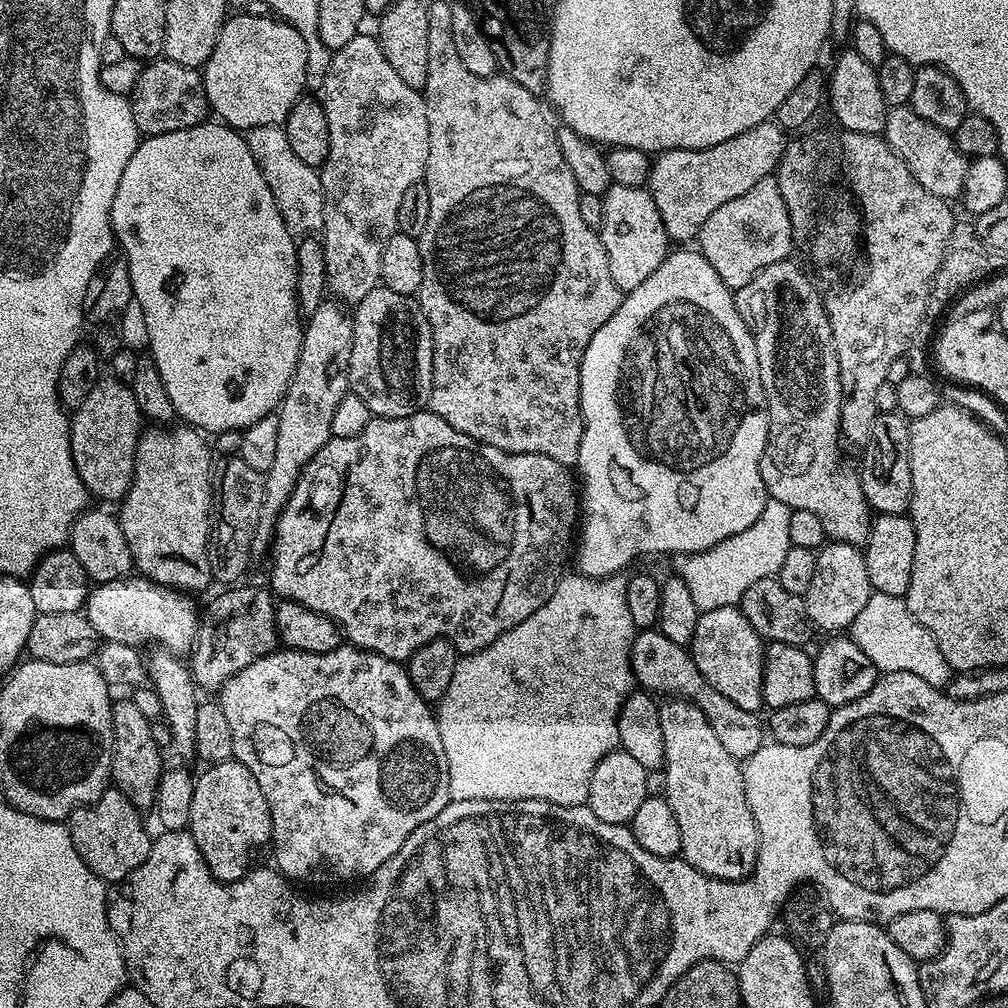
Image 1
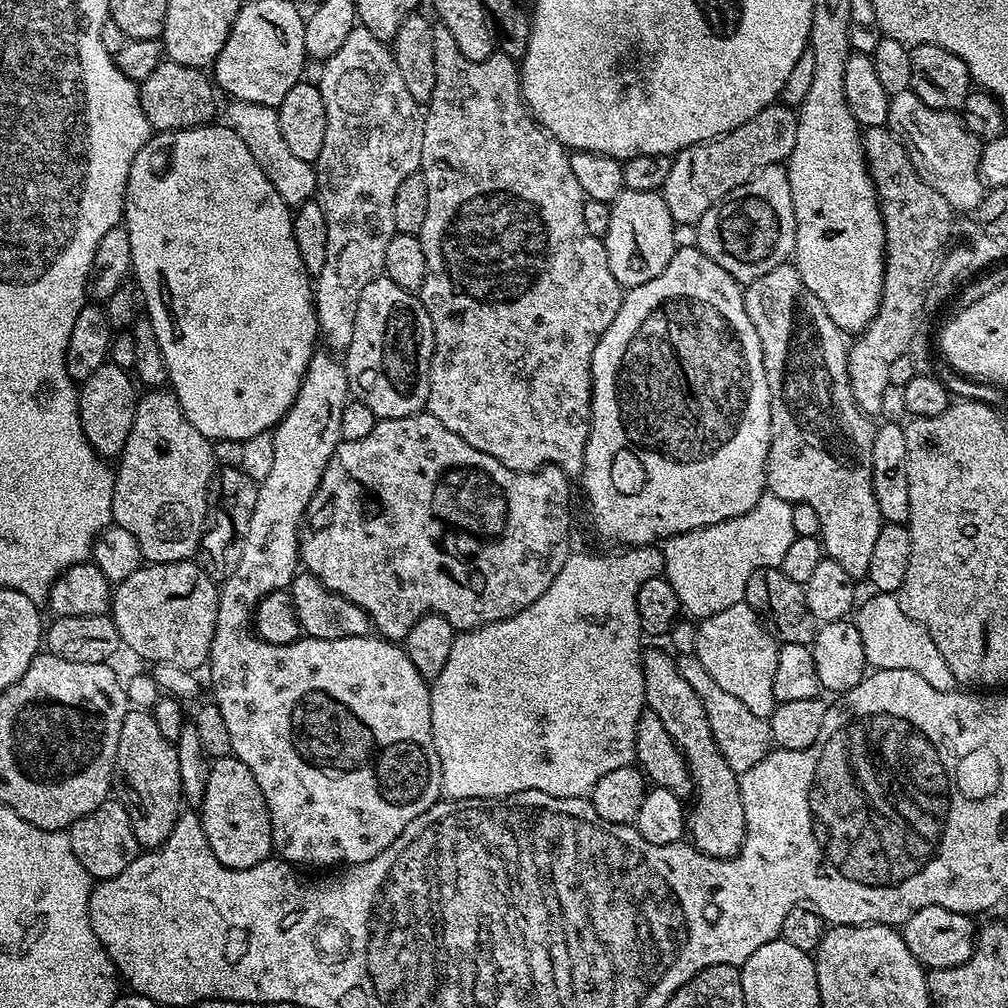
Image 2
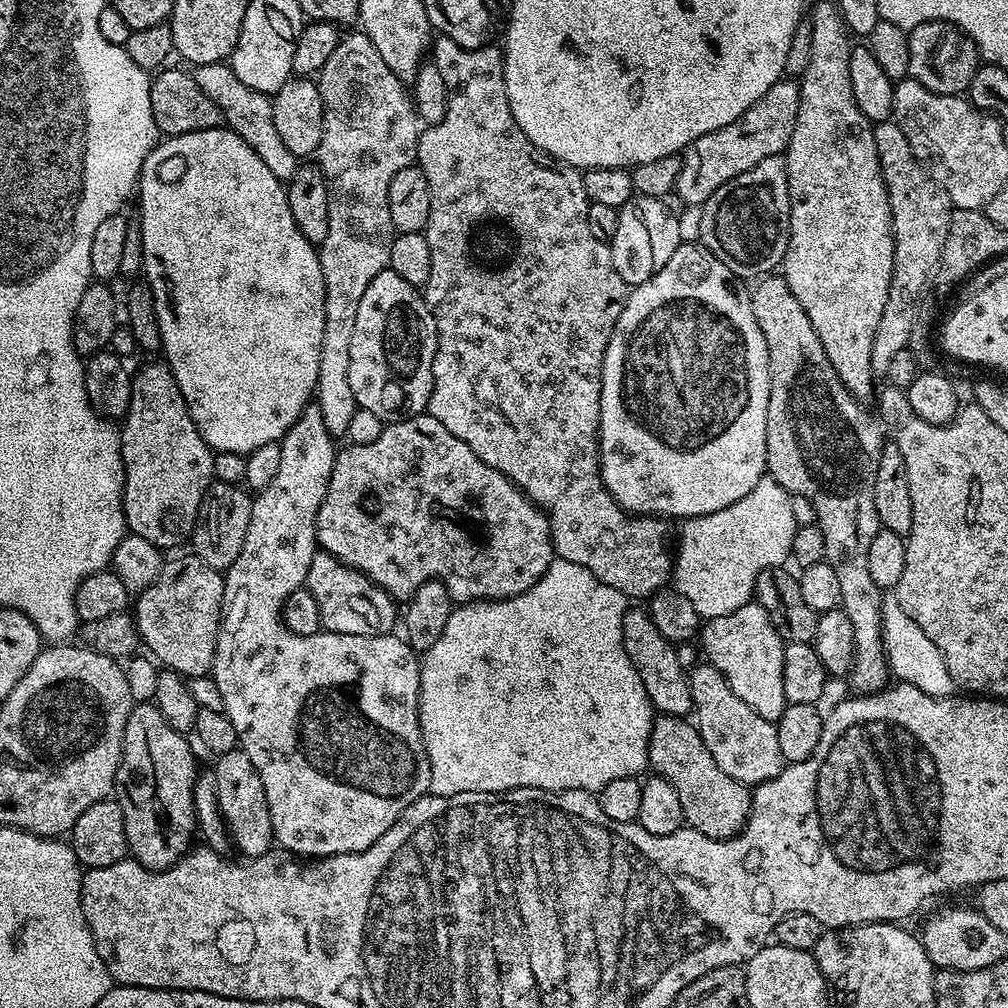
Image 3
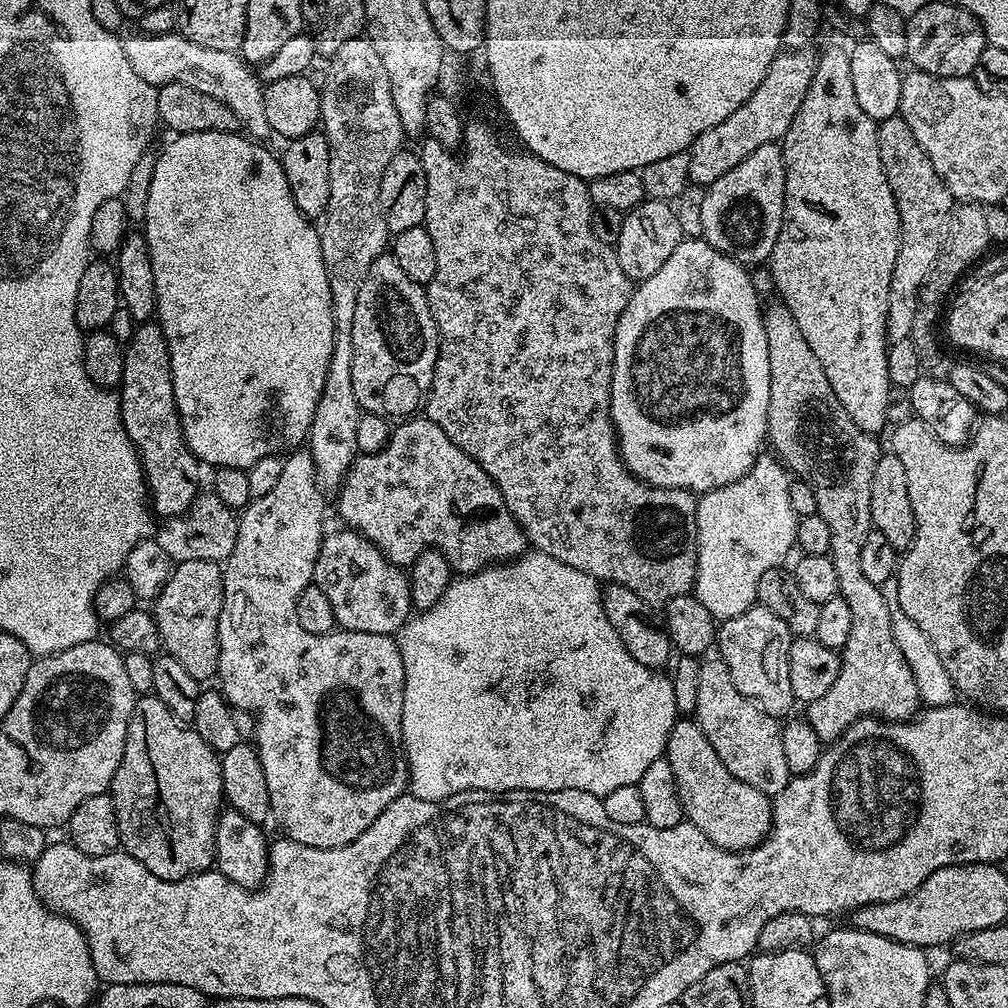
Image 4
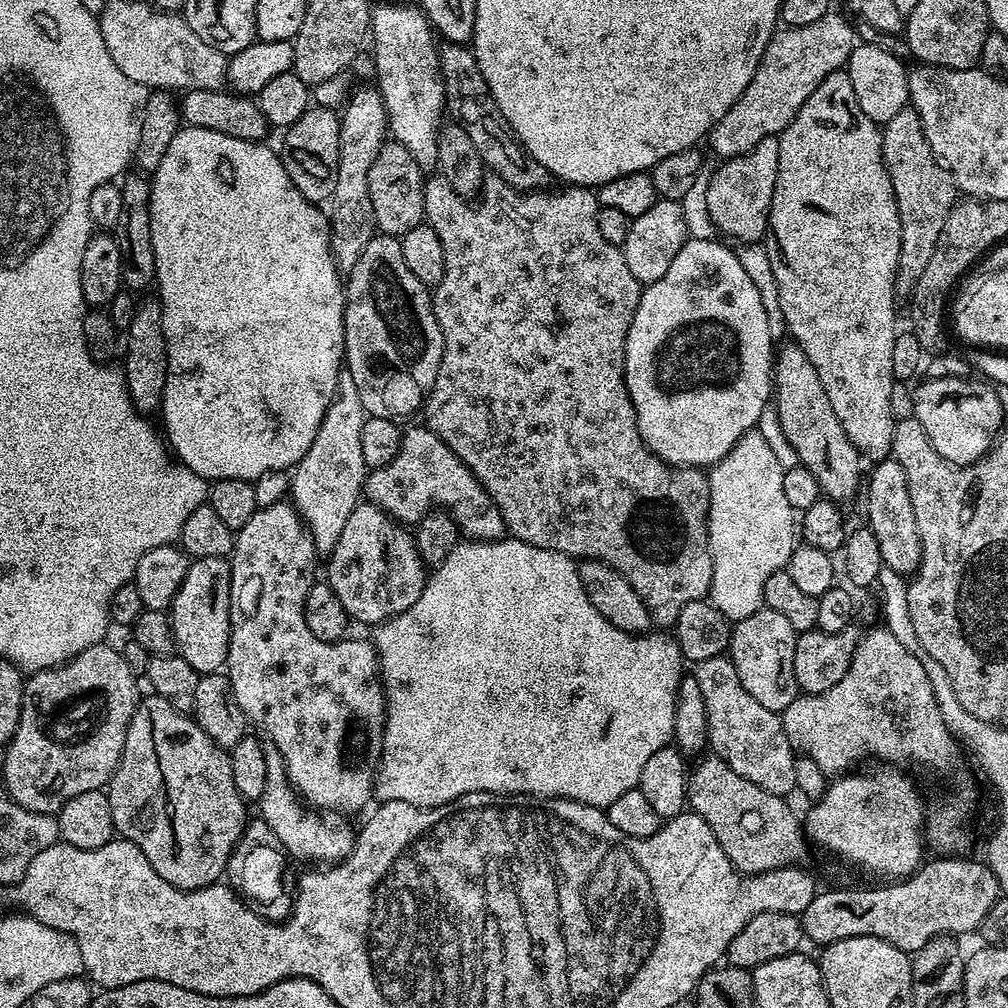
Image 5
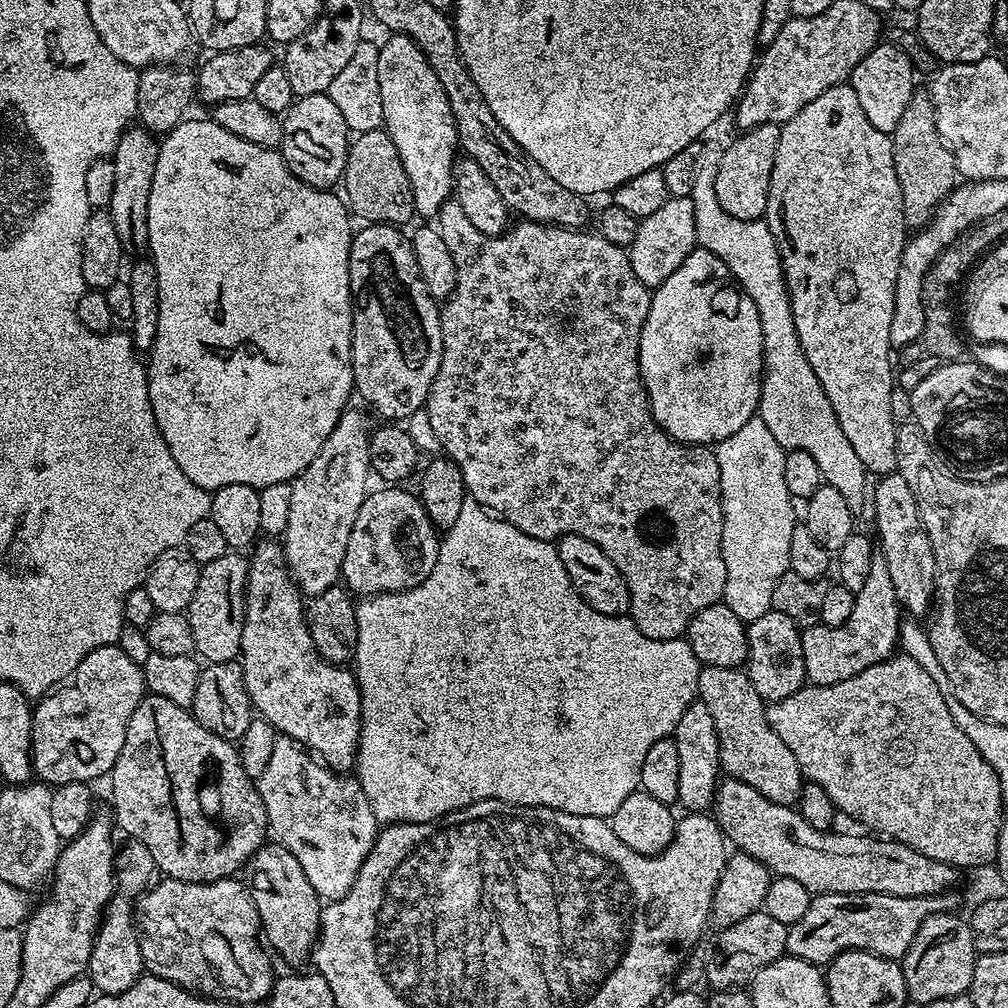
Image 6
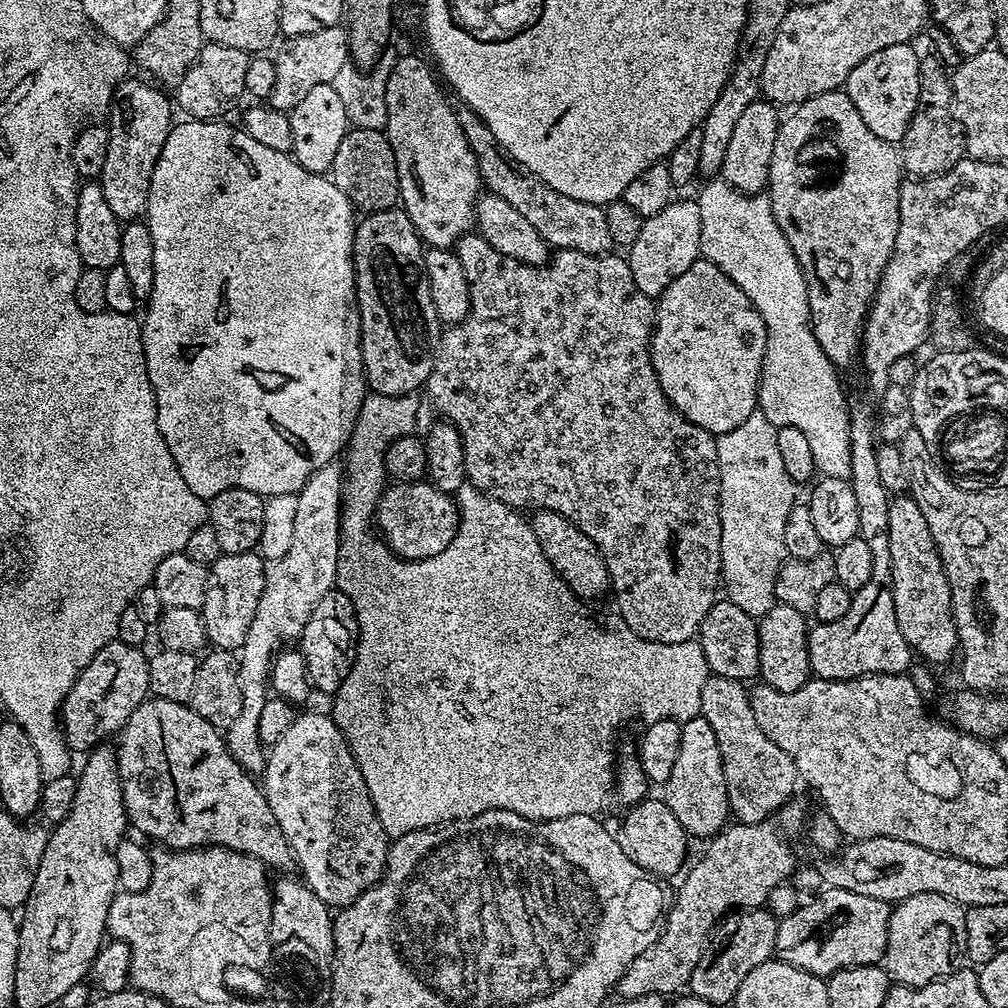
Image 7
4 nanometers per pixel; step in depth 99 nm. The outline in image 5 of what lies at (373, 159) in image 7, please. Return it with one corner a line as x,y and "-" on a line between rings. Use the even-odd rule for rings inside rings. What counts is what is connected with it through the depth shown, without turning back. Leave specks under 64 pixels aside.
389,139
378,150
374,166
370,166
368,185
370,186
370,206
376,219
376,227
385,236
405,236
414,226
425,223
424,182
425,169
414,162
414,154
406,150
397,140

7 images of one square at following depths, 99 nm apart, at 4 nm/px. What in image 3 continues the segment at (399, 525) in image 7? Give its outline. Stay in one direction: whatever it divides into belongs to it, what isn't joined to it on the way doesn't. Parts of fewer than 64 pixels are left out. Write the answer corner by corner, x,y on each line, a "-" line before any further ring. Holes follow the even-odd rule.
317,550
310,562
306,587
318,602
320,627
334,634
387,636
398,624
398,604
389,592
384,592
370,578
346,566
329,552

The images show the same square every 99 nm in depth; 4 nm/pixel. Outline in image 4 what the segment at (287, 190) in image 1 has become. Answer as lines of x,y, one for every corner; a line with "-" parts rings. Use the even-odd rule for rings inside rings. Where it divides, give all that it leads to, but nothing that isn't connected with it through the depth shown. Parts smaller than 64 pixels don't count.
179,30
137,35
124,40
124,49
138,78
146,78
146,82
157,86
170,82
186,82
186,86
194,86
194,90
202,90
202,94
210,94
210,98
226,102
226,106
230,106
230,110
238,114
241,129
251,139
264,142
267,141
267,136
273,135
270,122
266,122
264,84
243,56
235,52
198,46
198,42
186,38

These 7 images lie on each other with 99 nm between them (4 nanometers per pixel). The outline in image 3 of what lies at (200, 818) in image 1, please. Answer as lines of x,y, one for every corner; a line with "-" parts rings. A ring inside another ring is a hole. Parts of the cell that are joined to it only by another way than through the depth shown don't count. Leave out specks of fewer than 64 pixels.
237,747
215,757
214,763
218,807
224,823
228,825
234,848
237,848
244,858
266,854
274,844
270,810
266,806
266,790
262,786
262,778
258,778
258,770
254,770
254,762
250,762
250,758
246,758
246,754

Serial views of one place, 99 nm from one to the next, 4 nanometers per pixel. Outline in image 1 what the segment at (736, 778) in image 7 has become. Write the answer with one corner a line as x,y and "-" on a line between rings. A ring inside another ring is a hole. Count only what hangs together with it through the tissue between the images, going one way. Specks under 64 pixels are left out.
640,630
632,640
630,662
635,683
641,689
652,690
657,684
662,691
668,692
664,694
697,704
702,714
706,714
710,726
714,726
714,734
718,734
722,747
734,759
743,762
766,743
765,721
759,720
761,717
755,712
742,710
742,706
734,706
734,702
730,702
726,694
718,694
718,690
714,690
714,686
710,686
710,682
702,678
698,666
694,666
691,651
685,645
670,642
670,638
666,638
666,634
659,630

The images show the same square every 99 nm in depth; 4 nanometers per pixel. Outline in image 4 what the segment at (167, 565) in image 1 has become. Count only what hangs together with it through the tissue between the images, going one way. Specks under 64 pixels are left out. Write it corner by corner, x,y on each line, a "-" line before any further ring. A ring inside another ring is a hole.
141,323
136,333
128,339
118,395
124,429
140,455
140,465
144,468
144,483
148,485
153,513
157,517
183,517
190,502
194,502
197,492
201,491
202,465
188,449
182,434
182,422
174,402
170,350
166,334
160,329
159,323

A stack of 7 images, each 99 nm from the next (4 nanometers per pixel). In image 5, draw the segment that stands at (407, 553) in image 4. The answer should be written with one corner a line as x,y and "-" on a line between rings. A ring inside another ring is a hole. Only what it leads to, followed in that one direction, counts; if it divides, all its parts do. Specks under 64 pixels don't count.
426,426
407,429
404,432
402,446
398,454
394,454
393,461
367,473
363,495
371,503
377,504
382,511
387,512
393,520
405,526
419,524
427,512
436,509
450,513
456,527
469,540
502,540
506,536
504,519
498,506
494,506
490,494
486,494
486,490
462,462
462,458
458,458
458,454
454,454
454,450
450,450
450,446
446,446
446,442
442,442
442,438
438,438
438,434
434,434

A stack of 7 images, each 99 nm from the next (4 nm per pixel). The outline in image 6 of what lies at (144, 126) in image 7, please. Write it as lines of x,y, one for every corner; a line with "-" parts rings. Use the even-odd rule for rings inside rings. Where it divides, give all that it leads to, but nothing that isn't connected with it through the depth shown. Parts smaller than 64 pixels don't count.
130,126
120,136
116,149
110,157
114,166
114,194
110,194
107,206
108,217
114,222
114,230
118,230
118,242
122,242
125,253
143,253
148,246
148,203
150,202
150,186
154,186
154,166
158,166
160,140
153,133
141,126

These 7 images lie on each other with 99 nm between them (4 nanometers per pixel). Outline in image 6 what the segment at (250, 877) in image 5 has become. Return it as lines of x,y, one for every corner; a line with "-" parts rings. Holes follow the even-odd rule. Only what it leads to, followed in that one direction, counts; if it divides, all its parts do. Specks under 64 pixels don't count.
268,842
255,852
246,868
252,871
250,891
267,947
284,960
307,961
320,939
322,901
314,886
310,886
310,878
302,874
298,858
280,843

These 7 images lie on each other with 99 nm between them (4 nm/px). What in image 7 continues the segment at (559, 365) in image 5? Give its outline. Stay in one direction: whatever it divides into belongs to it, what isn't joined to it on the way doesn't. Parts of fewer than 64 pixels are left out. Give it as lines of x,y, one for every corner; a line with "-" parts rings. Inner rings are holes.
469,234
467,236
460,237
454,245
454,251
456,253
456,257
458,258
458,262
462,262
462,270
466,270
466,282
470,286
470,310
462,322
449,324
443,329
443,331
441,331
440,341
436,347
434,366
430,370
430,378
428,379
426,385
426,393
428,392
429,398
432,399
433,406
440,411
439,415
443,417
443,419
448,420
451,424
454,424
460,432
460,437
464,443
464,465
466,466
466,474
468,475
467,483
473,484
473,486
475,486
478,490
487,492
489,496
498,498
502,501
502,503
508,504
510,507
517,510
525,510
524,508
529,507
528,509
532,510
557,512
558,514
562,514
562,518
566,518
570,522
574,522
574,526
578,526
578,530
582,530
582,534
586,534
586,538
590,538
590,542
594,542
594,546
598,546
598,550
602,554
602,558
608,567
610,592
613,597
616,595
616,608
620,611
621,616
619,619
622,621
623,627
634,630
634,634
638,634
638,638
646,638
650,642
666,642
667,644
673,644
674,642
686,642
687,640
693,639
693,637
699,633
702,618
706,618
708,611
710,611
710,609
712,609
717,602
718,593
716,593
716,591
718,591
719,588
721,591
722,588
722,532
718,532
718,554
716,554
716,552
710,552
710,554
704,554
704,556
700,554
700,558
702,558
702,560
700,560
700,562
702,562
702,564
700,564
700,568
686,568
686,562
688,562
688,560
684,560
686,556
684,556
684,554
680,554
680,556
682,556
682,562
684,562
684,566
680,566
680,570
670,570
670,574
668,574
666,570
660,570
660,556
662,556
662,554
668,550
668,546
670,546
670,542
666,542
666,540
668,540
668,522
666,522
666,518
664,518
664,512
666,512
670,506
676,506
676,504
680,506
680,494
678,494
678,490
672,486
670,476
666,474
666,470
668,470
668,466
664,466
664,458
666,458
666,456
662,456
662,458
660,458
660,456
658,456
658,450
660,450
660,446
664,446
664,444
666,444
666,438
668,438
668,440
698,440
698,442
716,442
716,436
711,432
702,430
702,426
691,424
689,420
685,420
683,414
680,413
677,408
672,407
671,402
669,402
666,398
666,394
658,382
658,374
652,365
651,350
652,329
656,322
656,308
654,307
653,297
642,294
642,290
638,290
638,286
634,282
634,274
630,274
630,266
628,265
627,259
620,254
591,256
590,254
582,254
578,250
566,250
565,248
561,248
551,257
551,259
549,259
547,264
520,264
514,258
506,258
502,254
498,254
498,250
494,250
494,246
490,246
490,242
486,242
481,236
479,236
479,234

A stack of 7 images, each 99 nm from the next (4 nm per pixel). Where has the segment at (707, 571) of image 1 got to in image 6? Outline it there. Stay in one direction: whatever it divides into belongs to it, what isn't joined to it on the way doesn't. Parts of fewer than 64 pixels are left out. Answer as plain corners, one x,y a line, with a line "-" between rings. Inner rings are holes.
757,414
749,418
739,430
734,430
730,438
715,445
714,451
720,471
720,505
724,511
722,558
726,562
726,586
723,603
728,604
740,620
751,622
772,611
774,586
778,586
778,578
789,571
790,534
798,526
798,516
792,513
794,501
786,490
786,477
782,475
786,450
778,438
770,434
766,422
762,422

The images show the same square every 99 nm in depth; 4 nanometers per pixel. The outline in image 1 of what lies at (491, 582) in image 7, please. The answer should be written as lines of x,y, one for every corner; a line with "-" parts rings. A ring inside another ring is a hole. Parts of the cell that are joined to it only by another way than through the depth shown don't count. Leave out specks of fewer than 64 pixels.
565,574
561,576
560,581
556,584
554,594
550,594
550,598
538,610
534,610
534,614
530,614
530,618
526,618
526,622
518,622
518,626
514,626
506,634
502,634
490,646
486,646
482,650
471,654
464,654
459,657
454,666
454,678
450,681
450,686
446,690
446,694
438,702
438,711
436,712
436,721
440,727
442,734
442,750
446,750
446,766
450,774
450,797
453,800
545,800
551,804
558,806
578,806
579,804
587,805
588,791
590,790
590,778
594,778
594,766
598,762
602,762
602,758
608,752
617,751
620,739
618,738
618,718
622,706
626,702
626,698
634,691
634,677
632,675
632,663
630,662
630,650
632,649
632,640
637,634
637,628
634,626
634,618
630,618
630,609
626,607
626,586
627,579
623,575
605,576
597,578
595,576
581,576
579,574

